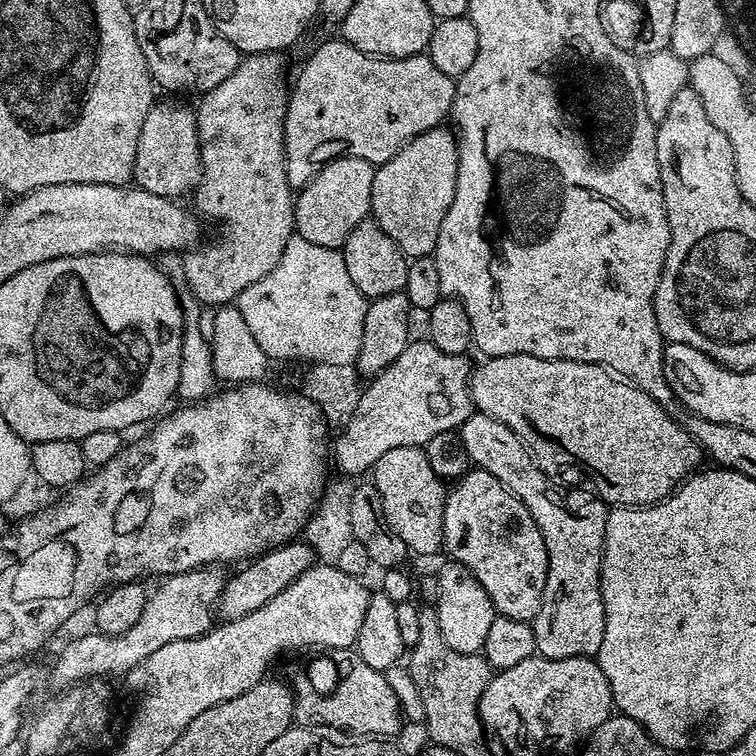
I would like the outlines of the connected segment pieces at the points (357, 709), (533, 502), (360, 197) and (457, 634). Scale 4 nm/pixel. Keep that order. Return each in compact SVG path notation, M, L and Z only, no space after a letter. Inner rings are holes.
M334 648L327 654L313 656L316 657L308 660L306 666L297 667L295 672L304 676L306 667L310 669L320 698L316 700L316 696L304 696L310 700L304 700L306 704L296 704L295 723L300 726L313 724L325 729L341 728L344 732L356 732L352 734L360 738L392 738L402 725L402 709L383 672L374 670L374 666L366 666L352 648Z
M473 411L472 416L466 418L466 422L460 425L458 435L466 446L469 461L479 471L494 474L498 482L505 484L522 501L526 510L530 510L534 522L538 522L538 530L542 530L548 555L548 577L540 613L531 621L537 653L546 658L595 657L600 651L606 630L604 603L600 589L600 563L604 557L604 535L610 511L609 505L591 491L576 492L572 500L568 500L567 494L558 485L548 481L549 473L532 459L531 452L520 441L518 434L514 434L510 426L490 418L485 412Z
M340 156L328 164L321 164L318 174L308 180L305 188L299 189L294 196L296 214L295 235L306 238L306 242L314 242L318 246L343 249L346 238L358 222L369 219L372 211L372 187L376 168L370 162L353 156Z
M455 562L447 563L435 573L438 578L438 598L434 607L438 614L438 626L442 626L442 638L446 638L446 646L450 646L450 650L458 650L458 654L483 653L486 634L490 631L490 622L494 622L494 618L498 615L496 607L490 602L490 594L482 590L482 582L478 582L478 578L474 578L474 574L466 570L466 566Z

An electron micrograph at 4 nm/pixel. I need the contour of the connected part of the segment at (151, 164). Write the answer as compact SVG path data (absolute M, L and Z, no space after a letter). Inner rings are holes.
M155 103L139 134L133 172L135 183L148 193L158 194L160 197L178 198L180 194L189 195L200 184L199 151L195 113L174 104Z

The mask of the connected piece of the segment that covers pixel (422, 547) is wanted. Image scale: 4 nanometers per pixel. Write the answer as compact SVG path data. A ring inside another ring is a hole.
M398 446L394 450L386 450L386 454L382 454L371 469L370 480L382 498L382 514L386 514L390 530L406 542L409 553L416 555L417 552L420 556L432 556L436 551L439 553L444 547L444 507L448 493L445 481L430 467L430 458L426 458L423 447Z

